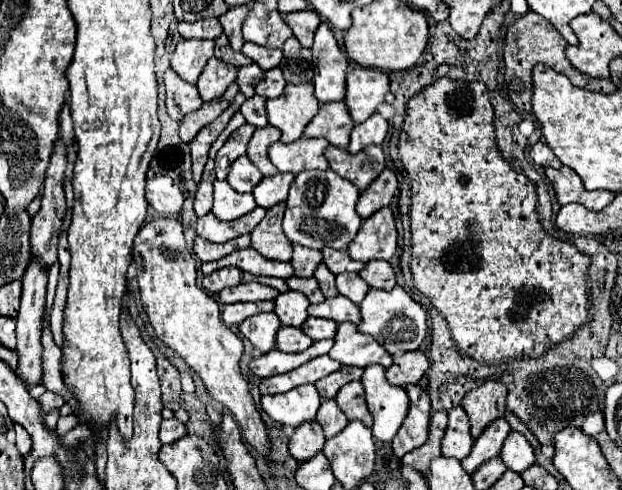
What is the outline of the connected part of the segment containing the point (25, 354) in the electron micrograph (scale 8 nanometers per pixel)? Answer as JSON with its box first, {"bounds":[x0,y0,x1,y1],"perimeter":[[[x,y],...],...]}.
{"bounds":[16,260,48,386],"perimeter":[[[32,260],[22,278],[22,306],[20,306],[20,314],[16,318],[16,338],[18,338],[16,374],[28,386],[36,386],[42,378],[42,366],[40,366],[42,364],[42,344],[40,344],[42,320],[40,318],[42,318],[42,312],[46,306],[46,284],[48,284],[48,272],[42,272],[42,268],[38,268],[38,262]]]}

